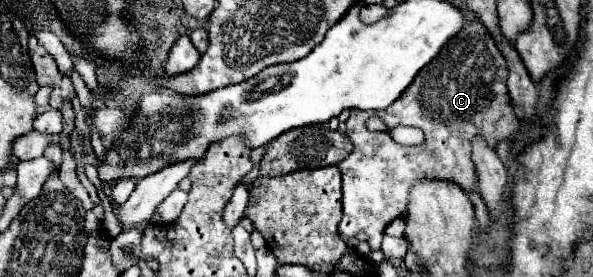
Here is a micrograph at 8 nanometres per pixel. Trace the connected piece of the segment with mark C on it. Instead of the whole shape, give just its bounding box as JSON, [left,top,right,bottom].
[338,21,518,251]

